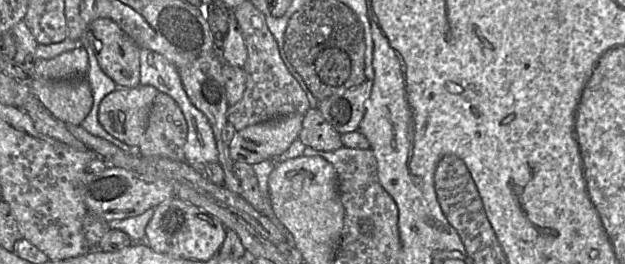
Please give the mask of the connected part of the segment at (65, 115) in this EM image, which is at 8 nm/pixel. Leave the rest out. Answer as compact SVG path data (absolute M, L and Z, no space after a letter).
M86 77L63 80L31 80L32 94L56 119L80 125L89 114L93 96Z

